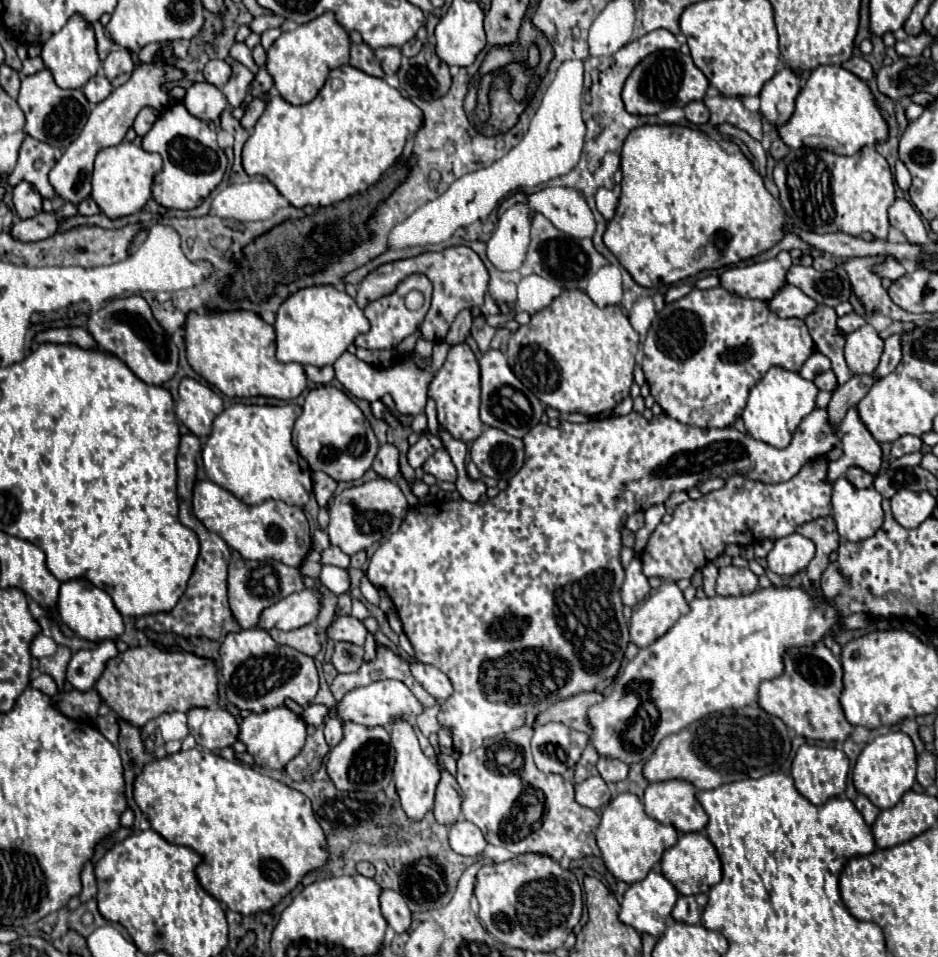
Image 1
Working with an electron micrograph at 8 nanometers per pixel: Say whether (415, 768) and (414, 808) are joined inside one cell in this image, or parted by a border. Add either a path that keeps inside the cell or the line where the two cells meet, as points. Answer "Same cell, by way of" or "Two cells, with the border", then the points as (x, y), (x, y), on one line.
Same cell, by way of (412, 792)

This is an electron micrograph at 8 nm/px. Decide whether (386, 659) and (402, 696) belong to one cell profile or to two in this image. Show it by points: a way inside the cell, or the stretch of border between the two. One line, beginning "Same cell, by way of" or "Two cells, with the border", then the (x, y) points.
Two cells, with the border (334, 702), (343, 701), (346, 693), (360, 687), (365, 687), (374, 681), (397, 679), (414, 692), (414, 695), (425, 708)

